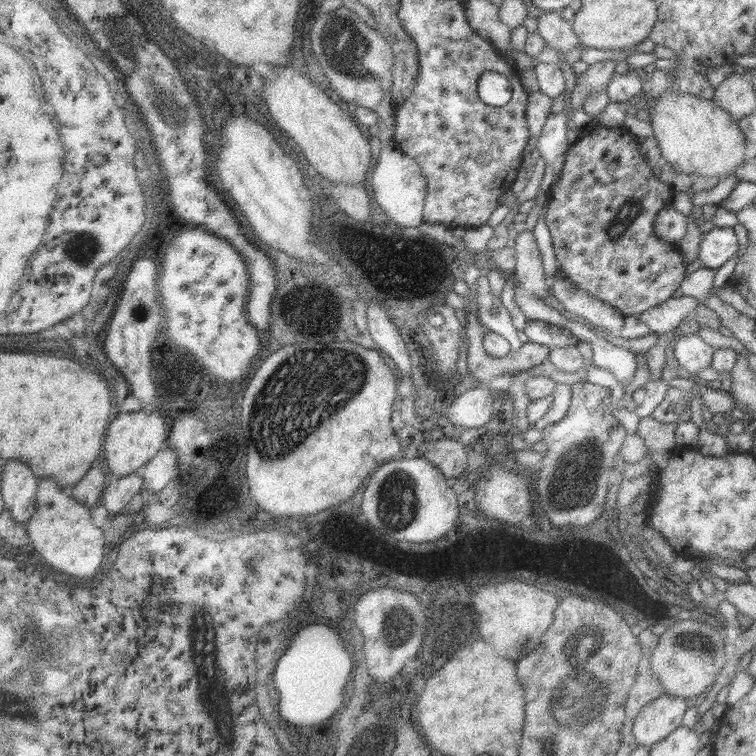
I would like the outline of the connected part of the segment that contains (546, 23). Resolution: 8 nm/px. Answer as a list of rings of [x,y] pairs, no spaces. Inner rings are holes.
[[[559,11],[543,12],[537,18],[537,32],[546,45],[568,54],[578,46],[578,37],[569,21],[564,20]]]

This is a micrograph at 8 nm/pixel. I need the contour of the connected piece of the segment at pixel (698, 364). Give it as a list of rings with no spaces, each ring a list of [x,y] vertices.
[[[697,334],[680,335],[673,345],[678,360],[678,378],[692,378],[694,374],[712,364],[715,349]]]

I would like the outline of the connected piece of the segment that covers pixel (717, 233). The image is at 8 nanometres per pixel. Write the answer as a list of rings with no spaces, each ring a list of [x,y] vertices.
[[[717,228],[703,234],[698,250],[701,266],[719,269],[736,256],[739,243],[734,229]]]

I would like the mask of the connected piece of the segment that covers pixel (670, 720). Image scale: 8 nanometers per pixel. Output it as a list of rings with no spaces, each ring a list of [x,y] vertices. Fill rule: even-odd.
[[[666,694],[646,703],[633,723],[634,739],[641,747],[650,748],[682,725],[688,702]]]

